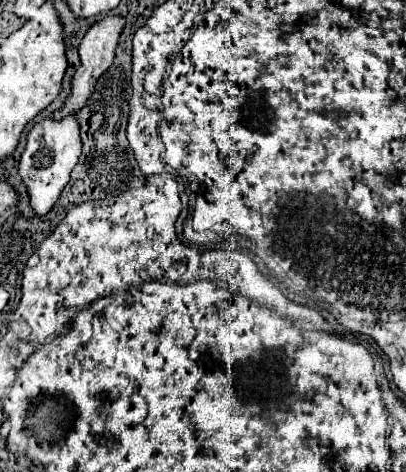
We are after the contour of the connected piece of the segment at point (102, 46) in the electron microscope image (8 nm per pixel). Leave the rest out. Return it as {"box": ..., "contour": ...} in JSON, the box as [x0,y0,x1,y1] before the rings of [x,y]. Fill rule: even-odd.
{"box":[54,17,124,119],"contour":[[[104,17],[102,21],[94,23],[90,27],[90,31],[84,35],[82,43],[80,43],[80,67],[76,69],[74,77],[72,77],[72,91],[68,95],[68,99],[64,101],[64,105],[54,113],[54,119],[64,119],[76,111],[80,111],[86,101],[90,99],[90,95],[94,93],[94,85],[98,81],[98,77],[112,65],[112,57],[114,57],[114,49],[116,49],[116,43],[118,43],[118,37],[124,29],[124,19],[122,17]]]}

